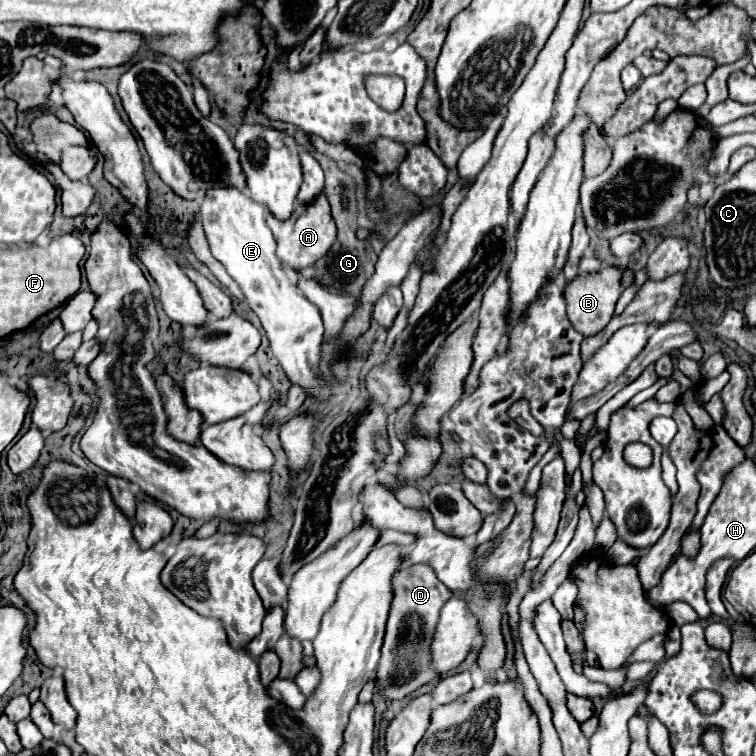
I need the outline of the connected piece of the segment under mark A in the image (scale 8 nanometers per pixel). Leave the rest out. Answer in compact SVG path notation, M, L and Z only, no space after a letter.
M318 194L316 202L308 202L308 206L298 204L296 210L292 212L292 218L288 218L286 222L280 222L278 218L272 218L272 214L268 214L266 224L274 232L274 238L278 244L276 256L288 268L294 268L294 270L310 268L318 258L322 258L328 252L328 248L336 240L336 224L330 216L330 204L326 200L326 194Z

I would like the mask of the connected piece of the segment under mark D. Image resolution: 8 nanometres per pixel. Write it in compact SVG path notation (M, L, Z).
M424 564L400 568L400 574L396 574L396 582L392 582L392 586L396 588L396 596L392 598L392 610L386 622L382 660L376 670L376 680L380 692L386 698L396 700L434 680L436 672L430 666L430 640L438 622L440 606L450 598L450 592L436 578L434 570Z

